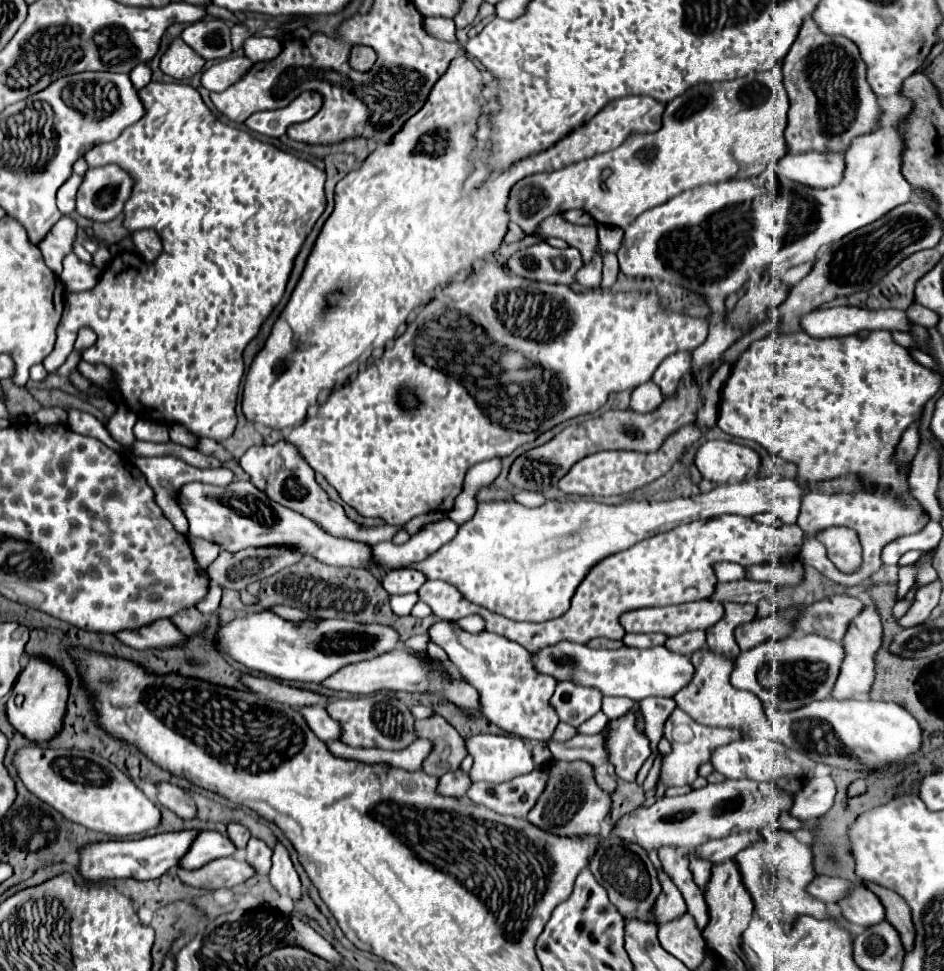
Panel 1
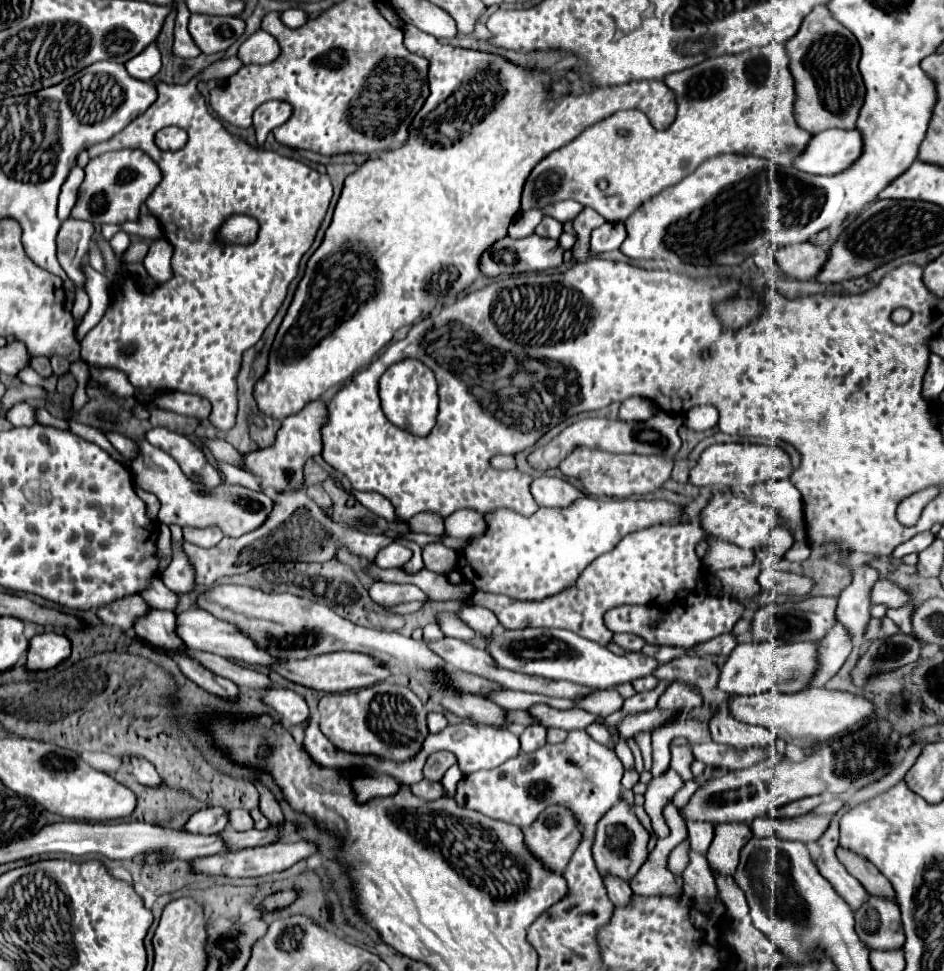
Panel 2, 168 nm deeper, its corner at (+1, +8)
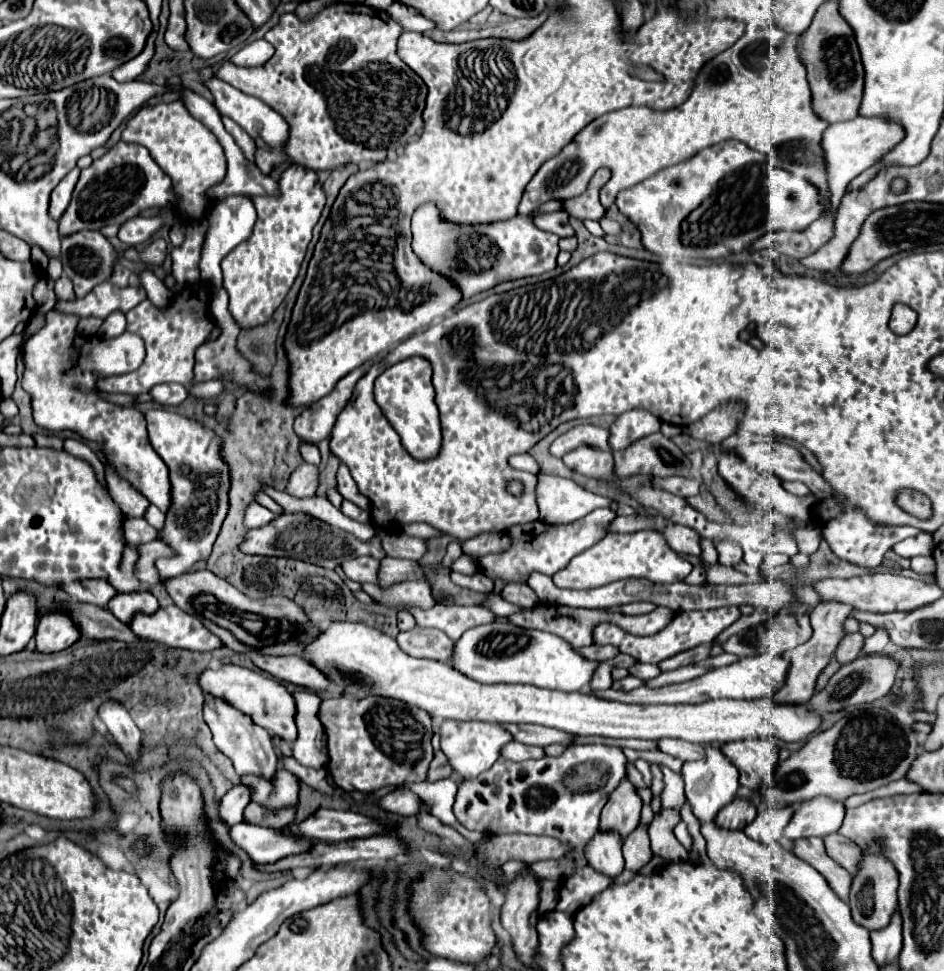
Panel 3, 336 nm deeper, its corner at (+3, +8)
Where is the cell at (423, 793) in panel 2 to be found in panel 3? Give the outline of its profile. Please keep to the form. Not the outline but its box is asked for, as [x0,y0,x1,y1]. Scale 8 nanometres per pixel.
[379,788,421,816]

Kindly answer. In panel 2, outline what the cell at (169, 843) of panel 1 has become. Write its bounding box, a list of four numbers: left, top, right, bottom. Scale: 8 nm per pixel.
[185,806,229,834]

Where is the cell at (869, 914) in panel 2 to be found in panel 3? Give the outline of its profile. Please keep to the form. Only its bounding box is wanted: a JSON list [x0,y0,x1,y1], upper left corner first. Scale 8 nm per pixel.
[849,846,897,930]

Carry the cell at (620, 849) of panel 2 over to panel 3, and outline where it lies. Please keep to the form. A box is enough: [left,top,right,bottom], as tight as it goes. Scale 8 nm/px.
[599,778,641,840]

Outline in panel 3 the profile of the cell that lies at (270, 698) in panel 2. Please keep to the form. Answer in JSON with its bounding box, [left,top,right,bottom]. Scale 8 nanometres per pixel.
[199,664,297,742]

